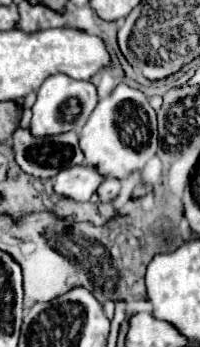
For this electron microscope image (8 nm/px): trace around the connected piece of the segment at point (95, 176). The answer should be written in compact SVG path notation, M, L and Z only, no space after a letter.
M75 165L75 167L63 169L55 177L55 191L75 201L89 201L103 181L105 177L95 167Z

